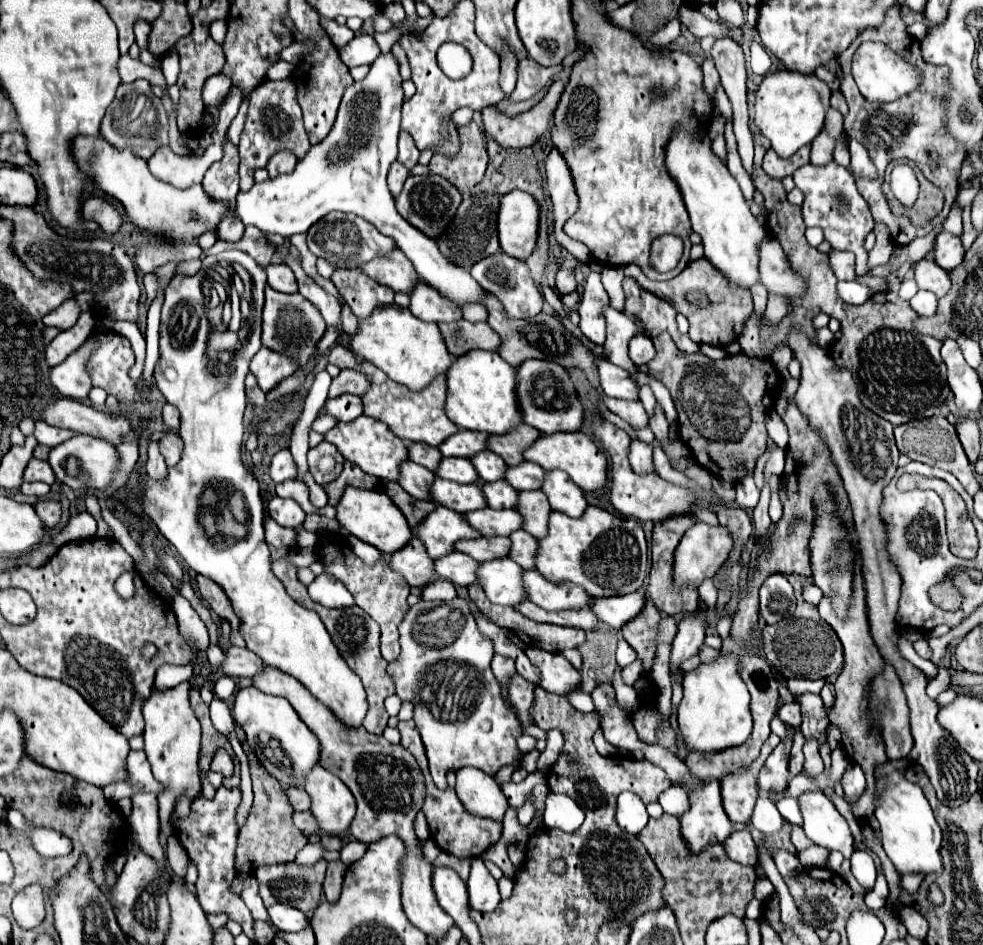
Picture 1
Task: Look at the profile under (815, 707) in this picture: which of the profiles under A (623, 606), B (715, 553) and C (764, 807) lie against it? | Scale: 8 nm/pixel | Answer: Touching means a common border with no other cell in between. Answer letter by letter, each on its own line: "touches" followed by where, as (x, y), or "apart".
A: apart
B: apart
C: apart

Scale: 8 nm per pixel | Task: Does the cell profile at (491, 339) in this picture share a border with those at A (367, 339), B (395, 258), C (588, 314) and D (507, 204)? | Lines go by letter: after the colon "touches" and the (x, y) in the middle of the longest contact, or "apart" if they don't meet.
A: touches (444, 341)
B: apart
C: apart
D: apart

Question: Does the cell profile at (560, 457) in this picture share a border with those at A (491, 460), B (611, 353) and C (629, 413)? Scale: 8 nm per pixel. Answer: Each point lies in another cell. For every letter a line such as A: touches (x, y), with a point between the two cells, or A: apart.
A: apart
B: apart
C: apart

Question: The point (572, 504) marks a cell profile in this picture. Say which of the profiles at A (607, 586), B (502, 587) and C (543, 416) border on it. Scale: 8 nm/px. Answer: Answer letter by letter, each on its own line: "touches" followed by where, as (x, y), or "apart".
A: touches (570, 515)
B: apart
C: apart

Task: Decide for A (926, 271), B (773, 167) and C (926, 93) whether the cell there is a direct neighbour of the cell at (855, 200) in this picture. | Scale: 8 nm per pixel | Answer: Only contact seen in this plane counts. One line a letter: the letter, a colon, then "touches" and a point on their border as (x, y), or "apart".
A: apart
B: touches (799, 167)
C: touches (868, 206)

